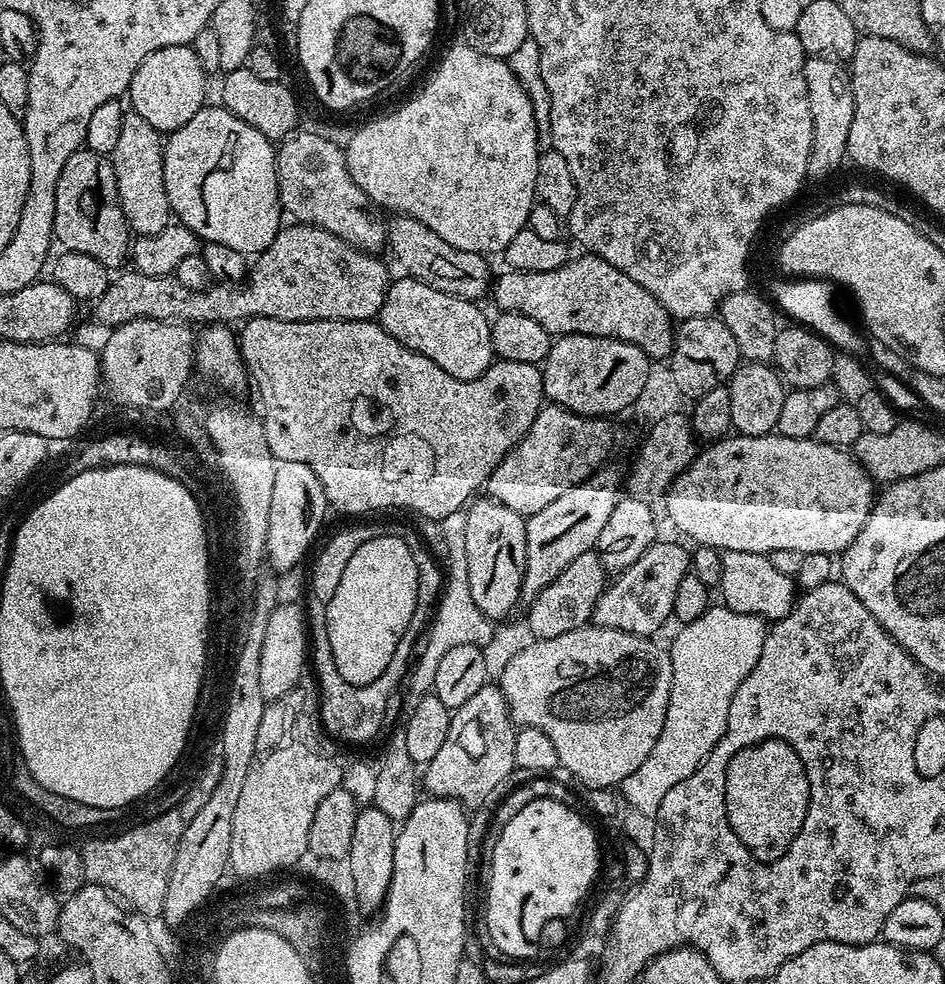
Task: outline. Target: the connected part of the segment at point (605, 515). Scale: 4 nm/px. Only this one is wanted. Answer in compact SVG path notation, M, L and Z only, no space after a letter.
M604 471L593 472L587 480L583 480L582 483L575 484L573 488L566 490L566 494L562 494L562 498L550 502L550 506L546 506L546 510L538 510L538 514L527 517L526 574L520 591L520 595L525 601L531 602L538 593L546 590L546 586L550 586L550 582L554 582L554 578L558 578L558 574L562 574L562 570L566 570L566 566L570 566L570 562L574 562L574 558L578 558L578 554L586 554L595 549L598 534L602 534L610 514L614 514L614 506L618 499L616 476L612 472Z

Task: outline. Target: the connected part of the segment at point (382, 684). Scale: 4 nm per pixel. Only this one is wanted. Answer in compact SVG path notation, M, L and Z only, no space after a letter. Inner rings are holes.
M421 567L418 574L418 602L416 603L414 614L410 618L410 626L406 630L406 634L402 634L402 638L394 650L396 664L386 666L388 676L374 678L374 682L360 686L360 704L364 704L364 712L340 712L340 684L336 684L336 676L324 676L324 684L319 689L320 720L324 723L324 728L330 735L337 736L338 739L345 740L348 744L368 744L379 734L380 728L385 727L386 721L380 717L380 704L391 705L394 700L392 695L399 688L402 688L405 683L406 677L410 672L410 665L414 660L414 649L421 643L422 637L429 627L434 615L434 609L440 599L441 591L441 569L439 572L436 568ZM412 647L414 647L413 652ZM332 688L336 688L336 692L332 692ZM372 704L376 704L376 708L372 708Z

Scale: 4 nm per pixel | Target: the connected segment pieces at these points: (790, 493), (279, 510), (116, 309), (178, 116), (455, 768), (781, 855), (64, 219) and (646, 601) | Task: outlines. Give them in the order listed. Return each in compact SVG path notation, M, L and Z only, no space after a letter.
M728 434L715 442L709 443L708 449L697 451L696 457L688 465L688 469L668 487L662 504L668 507L668 516L672 519L677 530L684 536L696 540L697 545L705 544L711 548L718 548L721 552L730 550L742 550L743 552L763 552L765 554L774 550L798 550L808 554L842 554L858 538L858 530L866 526L866 518L870 514L874 503L874 481L862 465L857 462L851 451L835 448L829 444L818 442L814 438L799 440L798 438L786 438L779 434L766 436L742 436L739 434Z
M279 461L274 470L270 501L270 534L266 534L266 560L269 565L273 564L277 573L301 567L300 559L315 542L327 512L330 512L330 505L326 490L322 490L322 482L318 482L318 474L314 474L306 462Z
M292 222L289 225L289 228L288 225L281 227L274 242L270 242L267 250L255 257L243 282L212 282L207 288L190 290L190 286L182 286L175 275L151 276L135 270L124 270L117 275L121 275L117 280L115 277L109 283L102 299L95 301L96 316L109 326L117 326L134 318L191 322L193 325L200 324L199 326L233 322L232 320L243 322L253 316L286 322L373 319L384 304L384 295L388 292L390 283L388 268L380 261L381 257L350 246L350 242L330 234L330 230L322 230L313 224Z
M166 46L154 50L142 62L142 66L138 66L126 96L132 99L131 111L146 118L156 132L167 134L190 122L190 118L194 118L194 114L205 107L204 79L205 70L191 46Z
M495 683L484 684L474 698L462 702L462 706L452 712L446 742L442 742L432 761L423 765L423 791L425 788L429 797L458 800L465 806L482 803L486 794L517 768L514 762L516 734L502 690Z
M778 742L742 752L728 772L726 796L732 824L742 838L740 846L748 858L762 868L776 866L778 860L788 858L810 816L806 778L798 758Z
M85 146L78 149L74 154L70 154L70 158L66 158L66 166L62 166L62 174L58 178L52 230L55 243L61 249L78 254L90 254L90 258L98 258L98 262L102 262L102 266L106 269L120 270L129 263L130 229L122 214L112 161L108 156L91 152Z
M657 539L634 566L619 573L616 580L607 585L594 606L591 623L598 628L617 628L623 632L633 632L635 636L655 637L656 631L667 620L673 619L674 597L682 578L690 571L690 552L686 547L672 540Z

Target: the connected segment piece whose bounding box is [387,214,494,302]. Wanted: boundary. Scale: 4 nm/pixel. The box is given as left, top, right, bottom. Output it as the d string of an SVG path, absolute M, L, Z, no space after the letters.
M399 214L387 221L388 243L398 263L404 267L407 275L416 280L426 282L426 286L434 286L434 290L442 290L442 294L450 294L463 300L483 301L489 295L490 285L494 280L494 272L488 269L483 255L470 250L458 250L458 246L450 246L450 242L442 242L430 226L422 226L418 218L410 218Z

